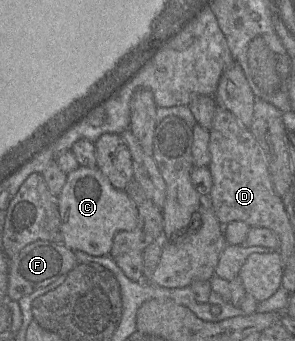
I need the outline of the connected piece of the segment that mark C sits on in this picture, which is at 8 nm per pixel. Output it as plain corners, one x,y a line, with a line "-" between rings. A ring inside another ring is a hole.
79,166
67,174
66,183
58,196
63,244
69,249
92,256
110,254
114,236
120,231
133,231
138,225
138,210
125,192
116,189
97,168

